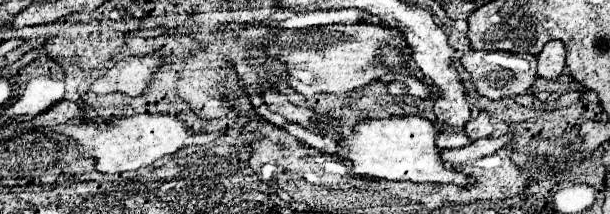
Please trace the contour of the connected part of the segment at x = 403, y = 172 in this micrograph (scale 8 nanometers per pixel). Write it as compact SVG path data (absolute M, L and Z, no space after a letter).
M390 116L382 120L364 120L352 128L350 136L338 138L338 148L346 148L354 174L384 180L410 180L410 182L452 182L464 186L474 182L466 174L446 168L440 160L436 146L440 130L434 122L420 116Z

